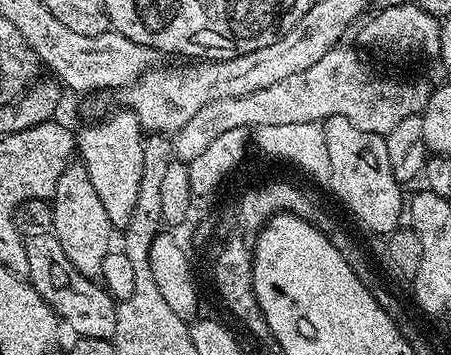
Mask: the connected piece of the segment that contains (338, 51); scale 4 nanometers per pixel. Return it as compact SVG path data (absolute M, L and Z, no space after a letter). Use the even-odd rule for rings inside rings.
M345 43L338 44L321 59L311 63L305 71L299 71L297 75L290 75L287 79L282 79L280 83L271 83L271 87L263 87L263 91L251 91L251 95L243 95L235 99L215 99L207 103L205 107L199 107L195 115L187 122L187 127L183 127L175 134L173 141L173 152L176 160L188 163L199 155L199 151L223 135L223 131L232 131L234 127L240 129L246 127L260 127L263 125L278 125L279 123L311 123L312 121L324 123L329 117L342 117L347 119L359 131L371 131L382 135L389 133L395 123L402 119L415 117L420 114L425 107L427 89L424 89L417 81L396 81L393 77L380 77L359 54L356 48L348 49Z

